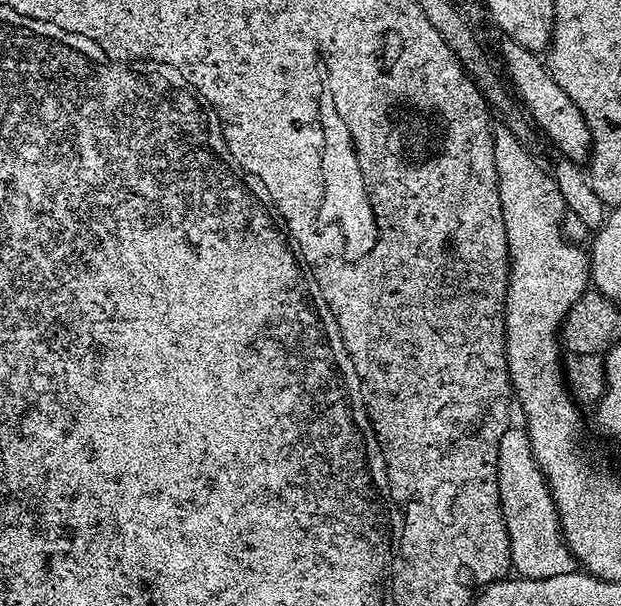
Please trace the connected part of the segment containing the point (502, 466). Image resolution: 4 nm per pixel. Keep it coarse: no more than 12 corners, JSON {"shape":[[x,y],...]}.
{"shape":[[526,428],[497,451],[511,569],[576,572]]}

